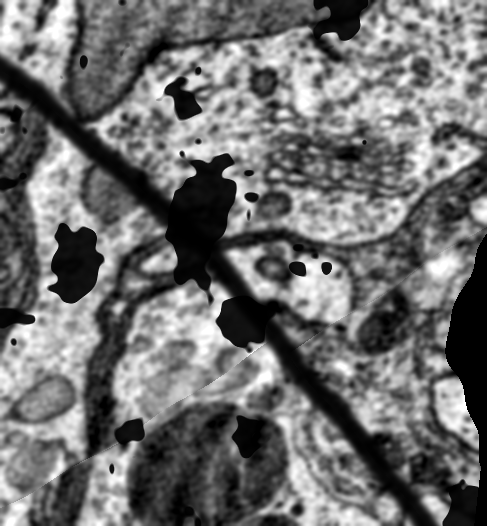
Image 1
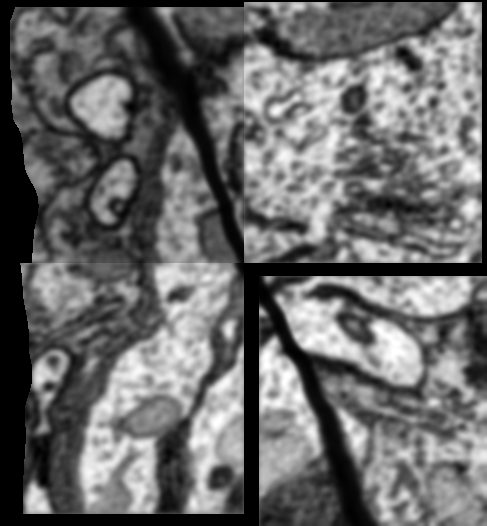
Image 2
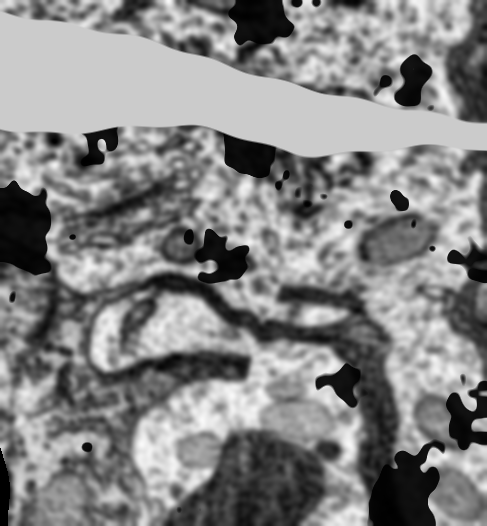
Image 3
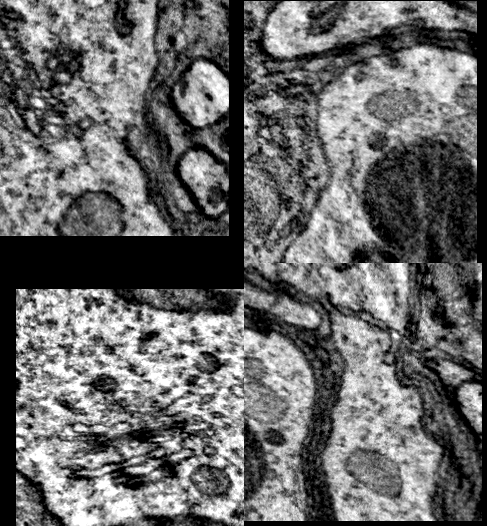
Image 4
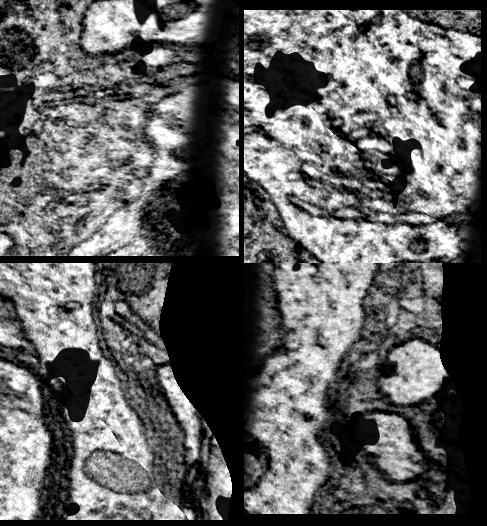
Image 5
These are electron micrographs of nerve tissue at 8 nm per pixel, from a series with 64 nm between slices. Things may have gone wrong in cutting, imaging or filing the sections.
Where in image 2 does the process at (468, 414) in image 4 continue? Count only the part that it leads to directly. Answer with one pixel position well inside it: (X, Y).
(49, 372)

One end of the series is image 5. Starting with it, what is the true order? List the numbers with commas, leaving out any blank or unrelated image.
5, 1, 2, 3, 4

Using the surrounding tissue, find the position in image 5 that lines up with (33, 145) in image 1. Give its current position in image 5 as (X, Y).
(322, 437)

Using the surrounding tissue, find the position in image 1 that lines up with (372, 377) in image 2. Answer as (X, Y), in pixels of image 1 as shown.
(302, 324)

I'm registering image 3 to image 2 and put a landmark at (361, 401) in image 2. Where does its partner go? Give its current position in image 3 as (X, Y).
(144, 394)

